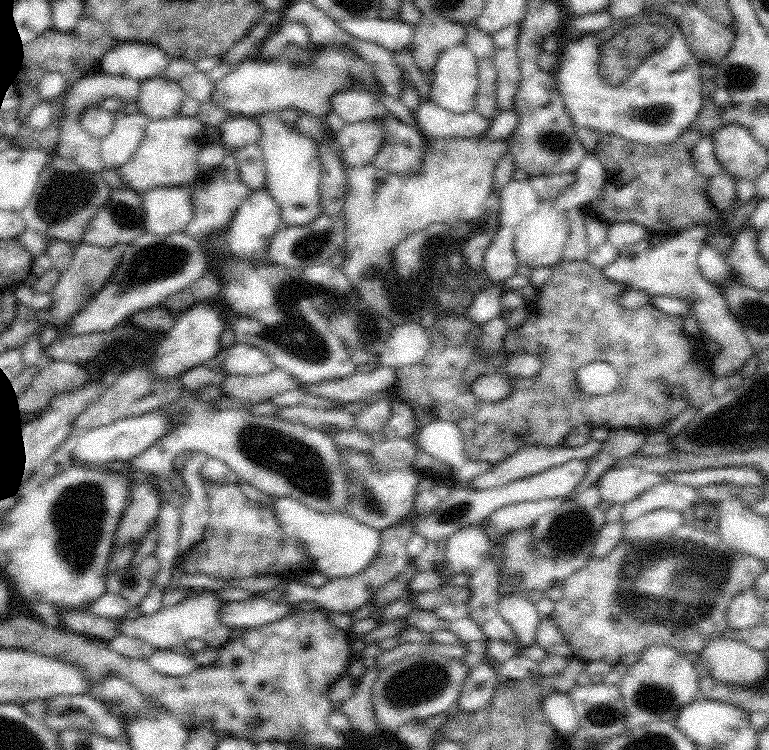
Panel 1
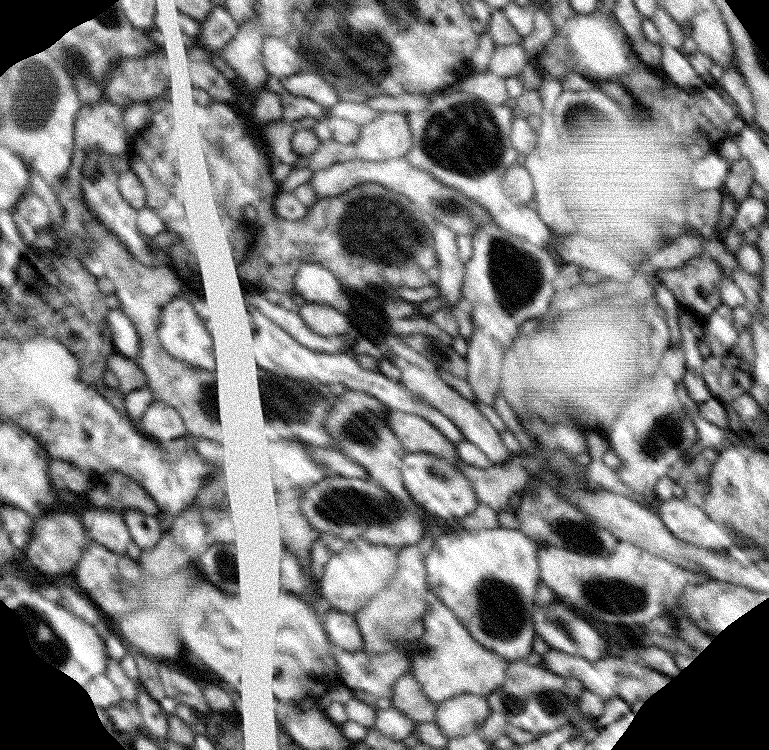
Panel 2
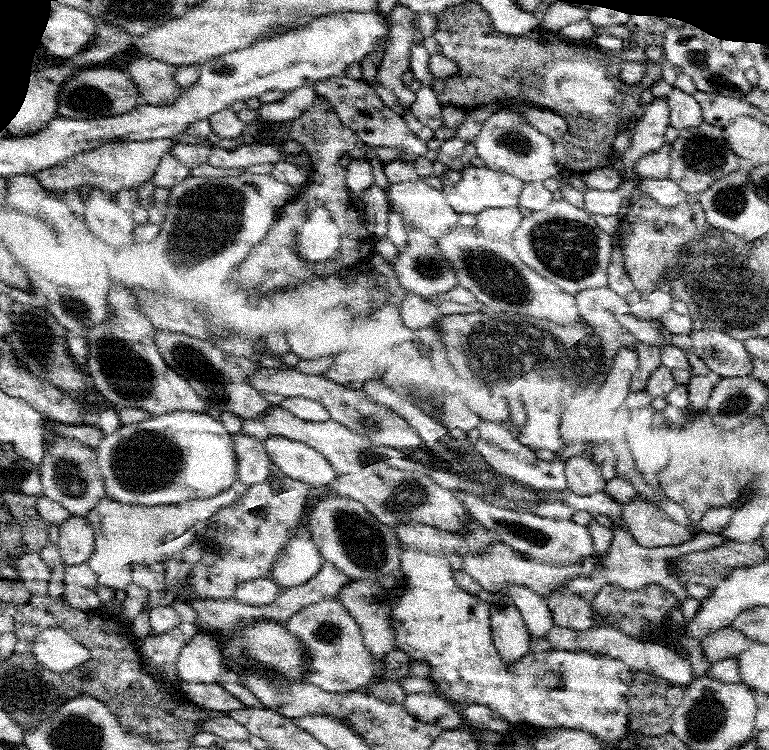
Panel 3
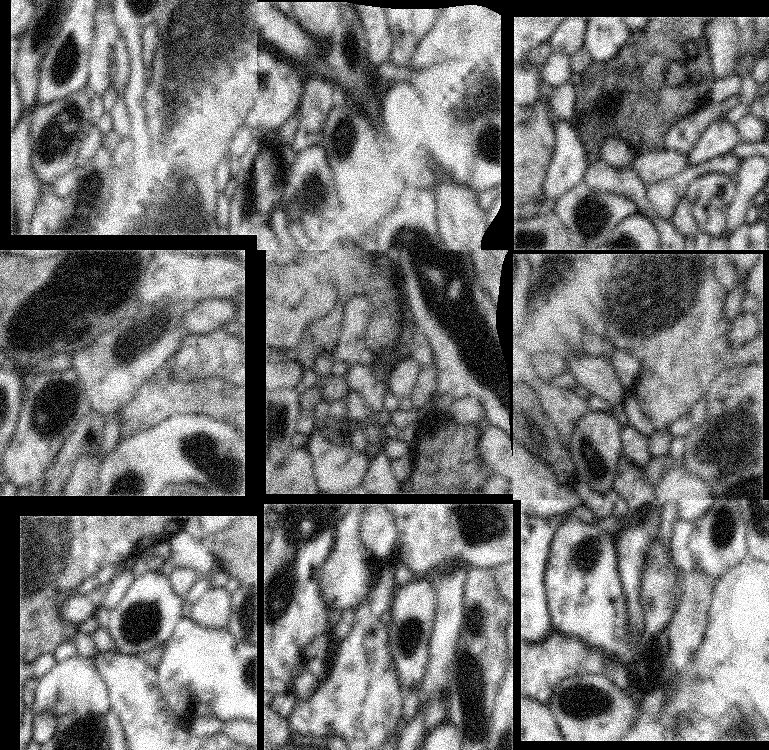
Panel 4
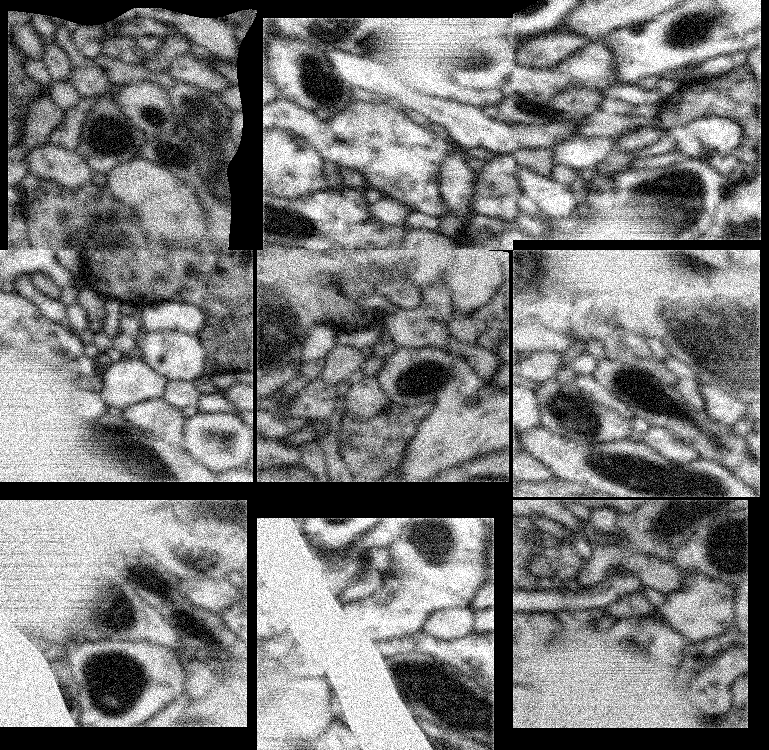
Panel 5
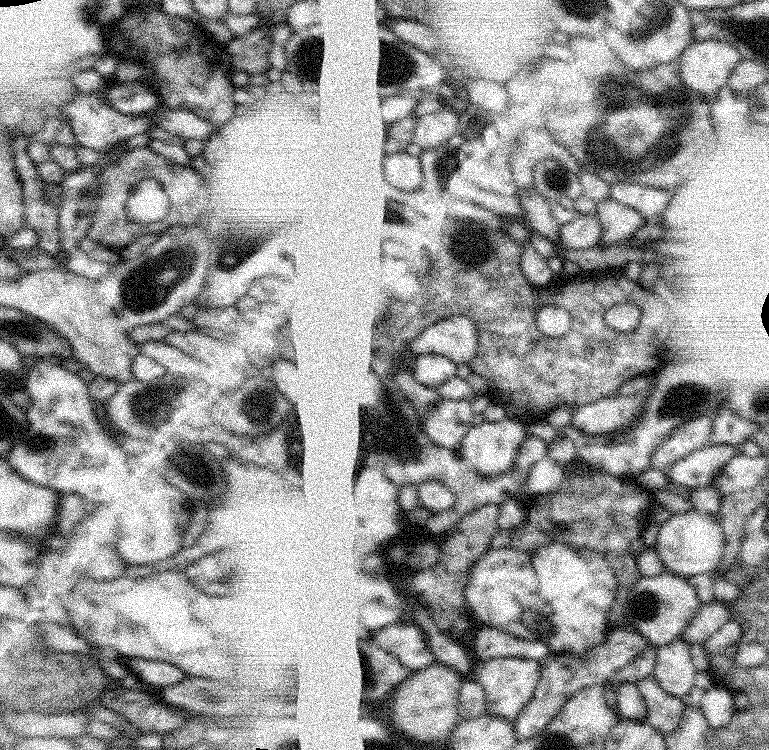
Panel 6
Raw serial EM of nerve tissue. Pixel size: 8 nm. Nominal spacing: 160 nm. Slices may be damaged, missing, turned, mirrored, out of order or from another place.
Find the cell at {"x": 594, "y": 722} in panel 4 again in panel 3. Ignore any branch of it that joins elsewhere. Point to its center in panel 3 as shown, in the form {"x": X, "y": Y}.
{"x": 714, "y": 717}

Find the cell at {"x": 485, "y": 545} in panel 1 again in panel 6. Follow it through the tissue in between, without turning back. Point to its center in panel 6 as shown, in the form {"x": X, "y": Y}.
{"x": 404, "y": 171}

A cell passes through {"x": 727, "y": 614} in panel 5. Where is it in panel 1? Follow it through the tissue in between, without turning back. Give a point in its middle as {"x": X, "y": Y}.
{"x": 744, "y": 158}

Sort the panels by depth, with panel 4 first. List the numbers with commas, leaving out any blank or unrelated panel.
4, 5, 3, 2, 6, 1

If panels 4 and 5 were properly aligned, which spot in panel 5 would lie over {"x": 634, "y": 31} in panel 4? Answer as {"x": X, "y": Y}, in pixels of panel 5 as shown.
{"x": 171, "y": 329}

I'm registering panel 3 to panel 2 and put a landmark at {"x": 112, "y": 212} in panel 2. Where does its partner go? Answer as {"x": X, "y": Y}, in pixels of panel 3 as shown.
{"x": 705, "y": 547}

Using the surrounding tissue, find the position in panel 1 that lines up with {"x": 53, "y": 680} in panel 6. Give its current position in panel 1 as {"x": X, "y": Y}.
{"x": 216, "y": 5}

